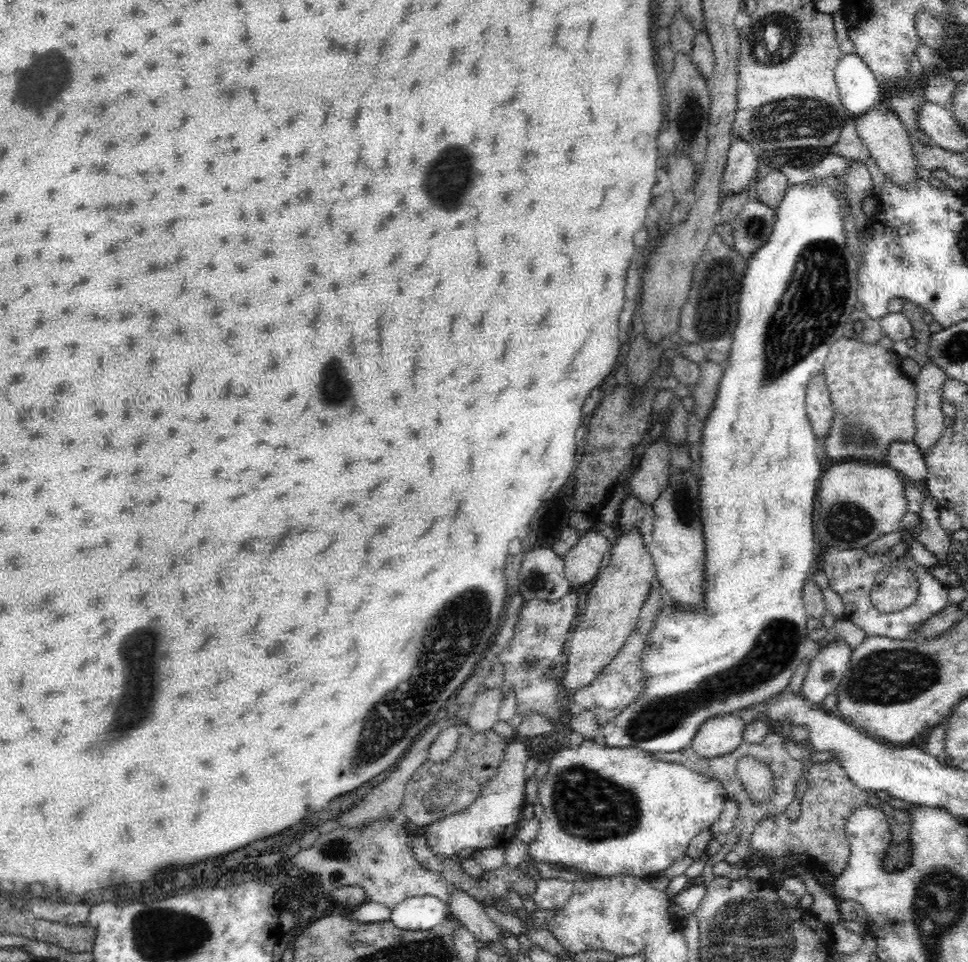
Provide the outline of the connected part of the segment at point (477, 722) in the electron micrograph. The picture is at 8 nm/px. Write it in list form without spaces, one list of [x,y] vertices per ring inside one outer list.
[[[490,688],[480,694],[476,694],[474,704],[470,706],[472,712],[468,714],[468,726],[474,732],[486,732],[492,730],[492,726],[500,720],[498,712],[504,704],[502,688]]]

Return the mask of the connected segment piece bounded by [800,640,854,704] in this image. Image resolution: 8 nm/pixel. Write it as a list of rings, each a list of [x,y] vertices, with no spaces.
[[[838,640],[810,658],[810,670],[806,674],[800,696],[814,704],[822,704],[828,694],[836,692],[844,674],[848,672],[850,654],[854,654],[854,650],[850,650],[844,640]]]

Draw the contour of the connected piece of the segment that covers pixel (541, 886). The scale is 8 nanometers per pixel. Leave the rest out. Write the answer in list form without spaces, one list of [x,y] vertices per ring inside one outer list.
[[[540,880],[536,884],[536,892],[532,894],[532,900],[536,902],[538,910],[562,910],[568,900],[572,898],[574,882],[564,882],[564,880]]]

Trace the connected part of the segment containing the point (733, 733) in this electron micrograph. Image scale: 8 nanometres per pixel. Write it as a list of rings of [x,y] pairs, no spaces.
[[[740,714],[710,718],[692,740],[692,748],[700,758],[722,758],[744,744],[744,720]]]

